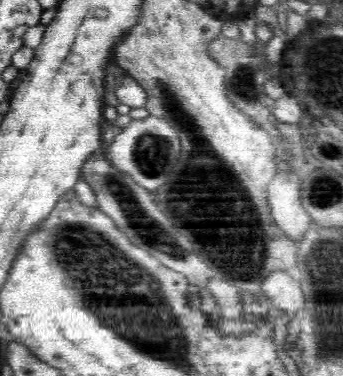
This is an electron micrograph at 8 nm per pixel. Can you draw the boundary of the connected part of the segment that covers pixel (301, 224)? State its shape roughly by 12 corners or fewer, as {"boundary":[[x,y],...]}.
{"boundary":[[277,173],[267,191],[277,227],[296,243],[311,229],[299,173]]}

